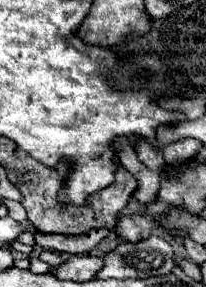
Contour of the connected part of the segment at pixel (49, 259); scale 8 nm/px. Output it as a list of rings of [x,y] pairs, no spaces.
[[[43,249],[43,251],[39,253],[39,259],[41,259],[41,261],[45,261],[45,263],[49,263],[49,265],[51,265],[51,269],[55,269],[55,267],[63,261],[63,255],[61,255],[61,253],[57,253],[57,251]]]

